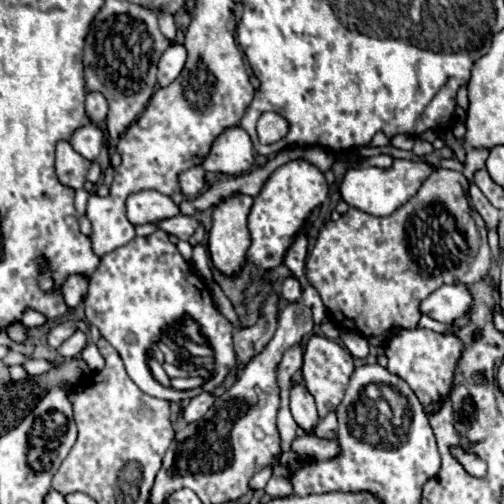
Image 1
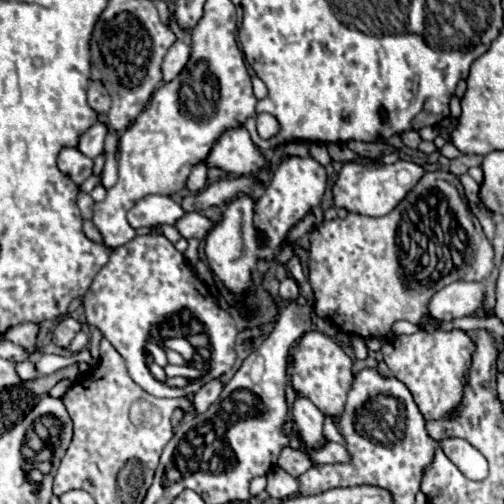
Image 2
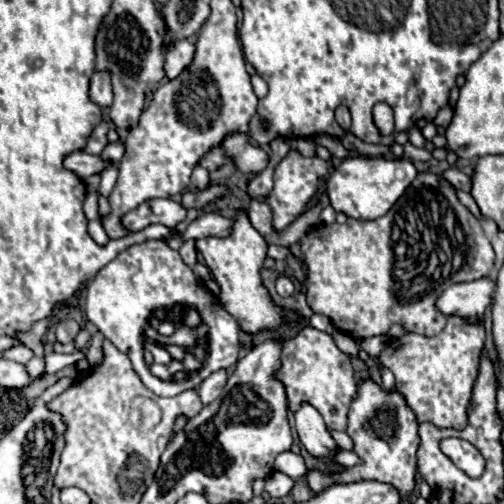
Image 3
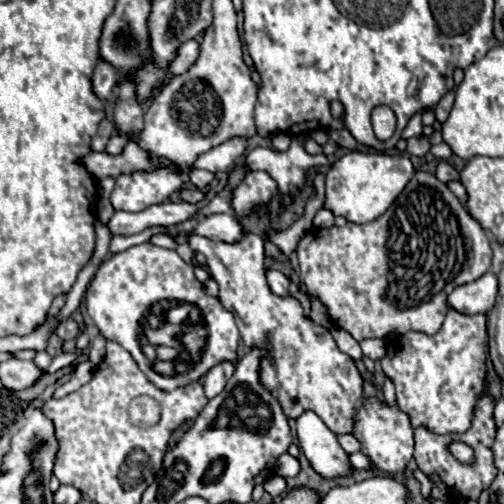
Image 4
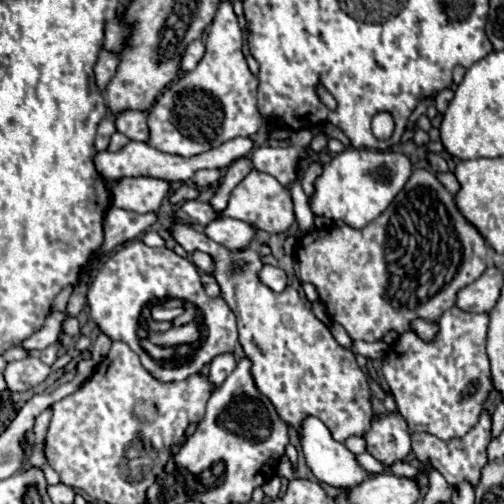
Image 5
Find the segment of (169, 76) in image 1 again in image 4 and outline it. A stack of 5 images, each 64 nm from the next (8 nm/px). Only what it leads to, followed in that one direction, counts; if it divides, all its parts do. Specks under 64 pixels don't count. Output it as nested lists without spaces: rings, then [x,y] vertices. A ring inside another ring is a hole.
[[[188,40],[176,50],[174,60],[168,64],[168,72],[172,76],[184,74],[196,62],[196,58],[198,58],[198,42],[196,40]]]

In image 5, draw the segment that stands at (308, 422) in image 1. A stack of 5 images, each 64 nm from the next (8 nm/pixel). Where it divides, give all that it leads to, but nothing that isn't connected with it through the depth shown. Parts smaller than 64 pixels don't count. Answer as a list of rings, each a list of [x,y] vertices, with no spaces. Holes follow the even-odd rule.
[[[308,416],[304,418],[302,426],[300,426],[300,440],[302,440],[302,452],[306,456],[306,464],[310,466],[312,474],[320,480],[320,482],[326,482],[334,488],[352,488],[356,484],[360,484],[362,480],[368,478],[368,472],[364,468],[358,466],[356,462],[356,456],[340,442],[336,442],[332,438],[332,434],[328,432],[328,428],[324,426],[322,420],[318,420],[316,416]]]

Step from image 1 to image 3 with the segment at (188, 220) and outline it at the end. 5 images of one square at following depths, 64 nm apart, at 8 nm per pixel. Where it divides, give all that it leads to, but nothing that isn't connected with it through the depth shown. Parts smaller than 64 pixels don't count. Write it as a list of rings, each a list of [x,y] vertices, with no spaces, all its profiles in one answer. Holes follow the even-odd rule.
[[[200,214],[194,222],[188,224],[186,228],[186,240],[194,238],[208,238],[208,236],[228,236],[230,234],[230,220],[222,218],[218,214]]]

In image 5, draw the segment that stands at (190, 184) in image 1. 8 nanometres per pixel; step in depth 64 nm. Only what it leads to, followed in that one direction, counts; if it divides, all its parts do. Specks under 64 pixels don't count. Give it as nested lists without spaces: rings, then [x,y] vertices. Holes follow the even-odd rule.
[[[198,170],[194,176],[192,176],[192,182],[198,186],[198,188],[206,188],[206,186],[212,186],[220,180],[220,170]]]

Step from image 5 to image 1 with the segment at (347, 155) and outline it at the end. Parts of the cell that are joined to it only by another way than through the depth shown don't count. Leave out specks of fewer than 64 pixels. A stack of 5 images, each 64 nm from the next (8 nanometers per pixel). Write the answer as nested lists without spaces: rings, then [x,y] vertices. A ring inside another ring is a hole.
[[[394,160],[390,168],[374,168],[374,166],[356,168],[346,172],[340,186],[340,194],[354,208],[360,208],[374,216],[390,216],[392,212],[396,212],[396,208],[404,206],[420,190],[420,184],[424,184],[424,180],[432,172],[434,172],[432,164],[412,160]]]

